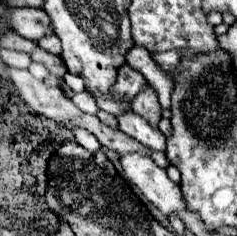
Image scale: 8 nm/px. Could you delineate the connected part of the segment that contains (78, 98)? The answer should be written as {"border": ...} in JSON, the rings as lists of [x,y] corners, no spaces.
{"border":[[[55,77],[57,81],[59,81],[59,85],[61,85],[61,89],[65,91],[65,95],[67,97],[71,97],[73,99],[73,103],[77,108],[79,108],[83,112],[87,112],[89,114],[97,114],[99,108],[95,99],[88,93],[87,91],[82,91],[75,93],[75,91],[71,90],[65,81],[63,81],[63,77]]]}

